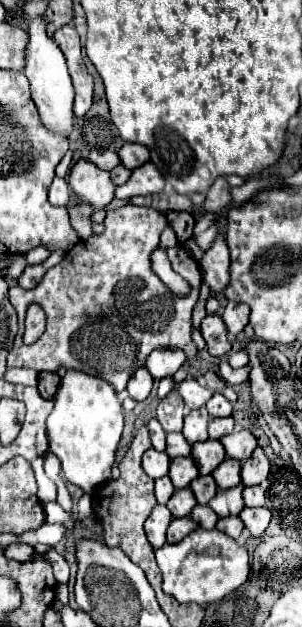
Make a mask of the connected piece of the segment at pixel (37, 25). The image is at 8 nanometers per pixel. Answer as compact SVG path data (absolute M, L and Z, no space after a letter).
M41 16L33 18L29 24L29 44L25 50L25 76L31 82L31 98L37 106L39 118L43 122L43 126L49 132L61 134L65 138L69 138L71 130L73 130L73 84L71 84L71 76L67 72L67 64L65 64L65 56L59 50L59 46L55 44L53 38L47 36L45 32L45 20Z

